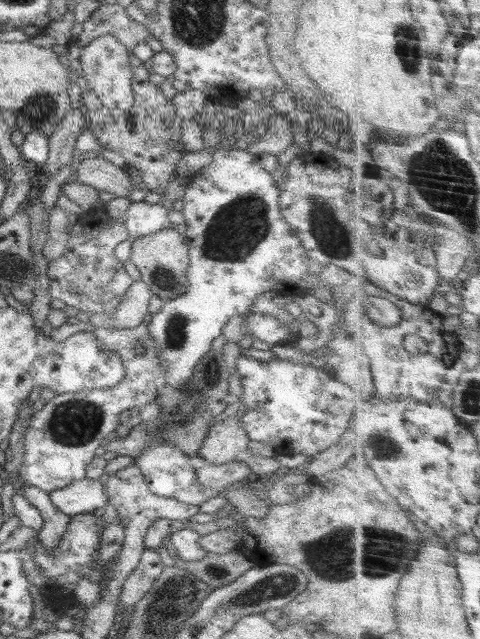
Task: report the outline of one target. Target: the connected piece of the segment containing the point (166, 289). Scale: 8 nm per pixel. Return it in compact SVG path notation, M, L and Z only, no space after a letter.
M180 228L164 229L132 241L130 260L135 265L135 271L140 272L141 280L148 286L150 292L163 302L185 294L187 288L185 277L190 264L190 255L184 241Z

